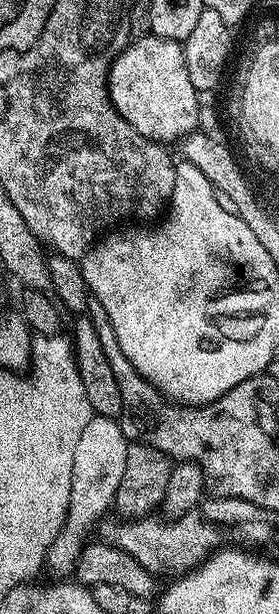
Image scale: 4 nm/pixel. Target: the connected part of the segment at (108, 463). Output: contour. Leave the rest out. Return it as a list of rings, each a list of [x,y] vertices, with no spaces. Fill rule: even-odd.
[[[91,415],[88,426],[80,433],[76,442],[76,455],[72,458],[72,490],[66,511],[66,521],[46,554],[45,567],[55,572],[55,577],[71,575],[88,543],[86,535],[90,527],[97,525],[111,511],[114,495],[124,474],[124,462],[128,459],[128,441],[121,423],[112,418]],[[106,512],[106,513],[105,513]]]

